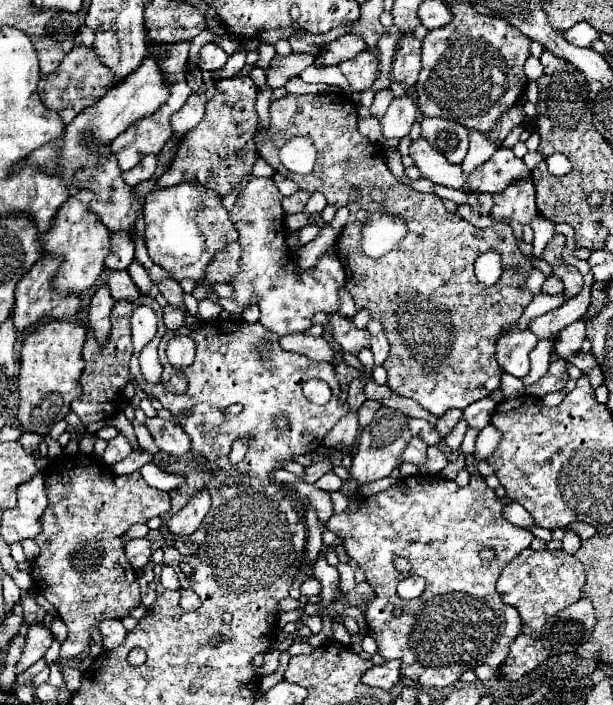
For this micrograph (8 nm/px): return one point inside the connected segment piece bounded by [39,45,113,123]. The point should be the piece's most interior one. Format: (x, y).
(81, 80)

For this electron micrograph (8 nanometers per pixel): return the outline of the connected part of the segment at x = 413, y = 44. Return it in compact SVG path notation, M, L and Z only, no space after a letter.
M405 35L397 47L397 57L393 63L393 79L413 87L421 71L421 41L415 35Z

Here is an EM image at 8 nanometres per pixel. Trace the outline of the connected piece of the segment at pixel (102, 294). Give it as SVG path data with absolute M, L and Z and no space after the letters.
M107 285L99 287L97 293L91 299L89 305L89 327L95 333L95 339L99 343L107 343L109 333L111 333L111 323L109 323L109 313L111 313L113 301L111 301L111 293L107 291Z

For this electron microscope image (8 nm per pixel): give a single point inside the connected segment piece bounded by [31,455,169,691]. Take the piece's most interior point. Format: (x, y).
(82, 569)

